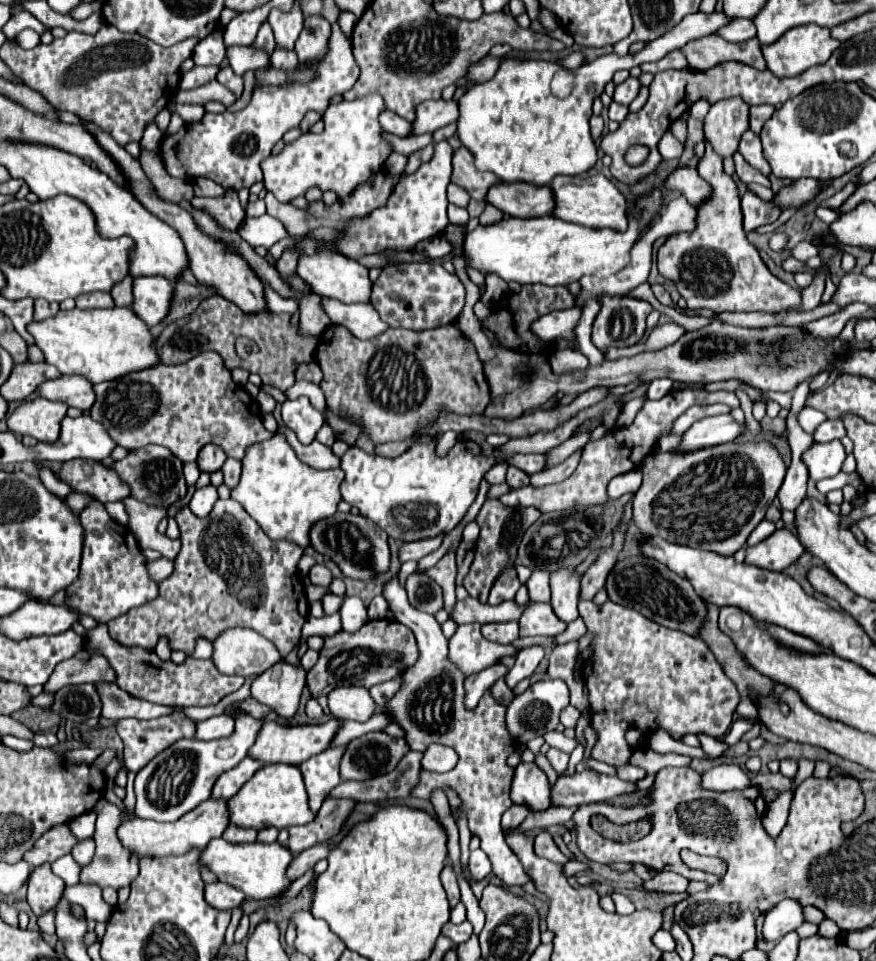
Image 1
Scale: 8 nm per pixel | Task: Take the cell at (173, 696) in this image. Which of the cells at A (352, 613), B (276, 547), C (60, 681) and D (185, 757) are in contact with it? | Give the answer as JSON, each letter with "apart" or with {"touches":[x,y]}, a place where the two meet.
{"A":"apart","B":{"touches":[125,644]},"C":{"touches":[107,662]},"D":"apart"}

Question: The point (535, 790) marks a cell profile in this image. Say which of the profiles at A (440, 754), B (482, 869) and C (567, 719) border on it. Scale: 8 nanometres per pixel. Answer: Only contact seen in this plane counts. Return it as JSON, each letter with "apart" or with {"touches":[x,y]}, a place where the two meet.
{"A":"apart","B":"apart","C":"apart"}

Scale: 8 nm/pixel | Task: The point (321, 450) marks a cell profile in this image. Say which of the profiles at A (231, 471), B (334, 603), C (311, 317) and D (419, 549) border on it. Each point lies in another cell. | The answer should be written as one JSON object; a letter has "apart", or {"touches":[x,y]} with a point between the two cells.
{"A":"apart","B":"apart","C":"apart","D":"apart"}

